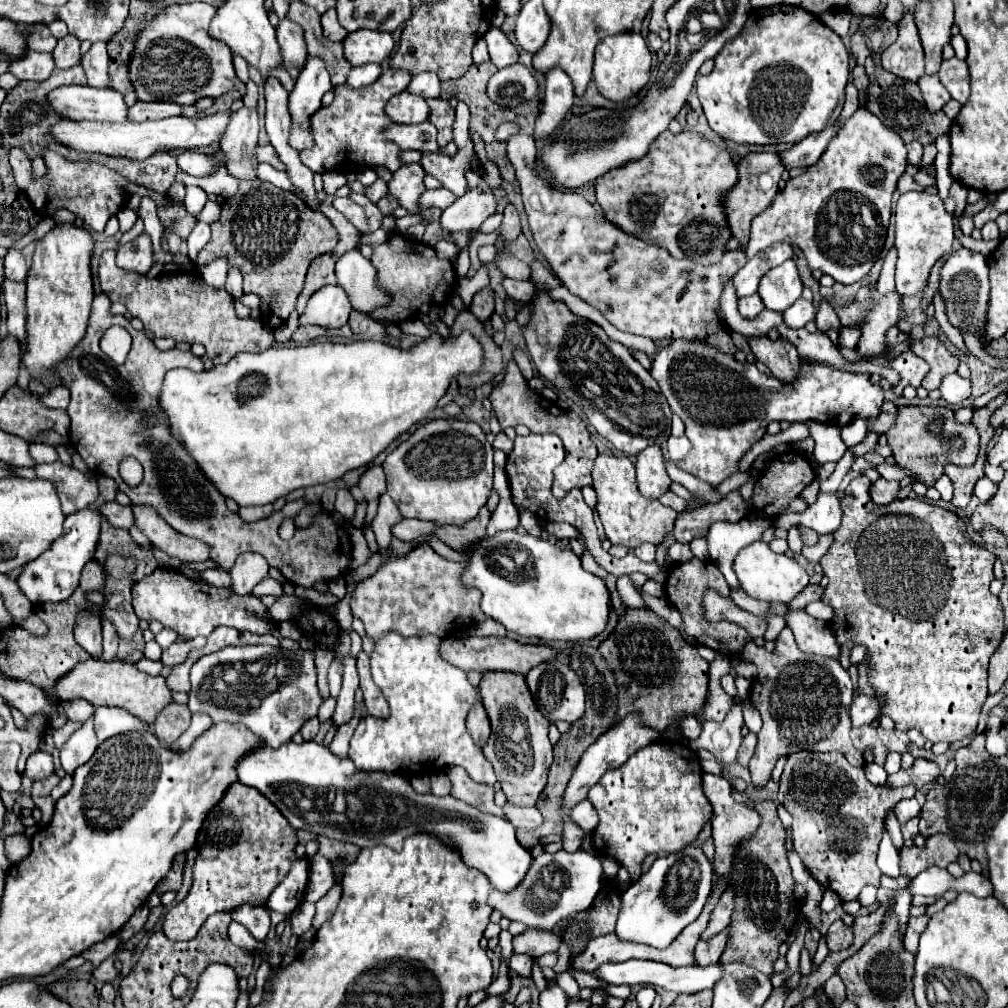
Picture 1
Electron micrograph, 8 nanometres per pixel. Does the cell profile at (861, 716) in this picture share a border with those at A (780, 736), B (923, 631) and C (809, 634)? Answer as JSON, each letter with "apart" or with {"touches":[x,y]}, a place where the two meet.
{"A":{"touches":[849,714]},"B":{"touches":[884,702]},"C":"apart"}

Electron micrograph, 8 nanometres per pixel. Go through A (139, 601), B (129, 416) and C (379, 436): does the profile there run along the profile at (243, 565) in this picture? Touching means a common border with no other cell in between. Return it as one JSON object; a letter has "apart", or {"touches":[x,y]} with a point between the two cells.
{"A":{"touches":[239,594]},"B":{"touches":[251,551]},"C":"apart"}

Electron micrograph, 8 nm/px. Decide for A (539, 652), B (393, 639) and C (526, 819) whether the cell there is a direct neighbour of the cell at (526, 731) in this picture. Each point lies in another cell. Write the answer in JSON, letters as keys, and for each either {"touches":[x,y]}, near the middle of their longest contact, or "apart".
{"A":{"touches":[504,671]},"B":{"touches":[489,763]},"C":{"touches":[520,805]}}

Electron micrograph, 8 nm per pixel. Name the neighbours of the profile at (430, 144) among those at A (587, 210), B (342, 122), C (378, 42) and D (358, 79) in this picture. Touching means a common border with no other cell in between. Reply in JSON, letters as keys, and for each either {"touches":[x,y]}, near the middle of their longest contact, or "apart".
{"A":"apart","B":{"touches":[387,140]},"C":"apart","D":"apart"}

